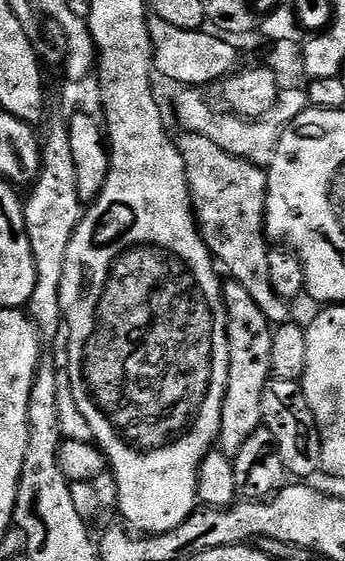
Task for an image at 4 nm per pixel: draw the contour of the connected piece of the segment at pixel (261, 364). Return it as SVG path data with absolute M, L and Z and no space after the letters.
M233 281L222 288L226 302L226 328L228 329L228 389L224 393L224 409L220 413L220 433L217 450L231 457L240 453L240 445L252 437L262 426L262 398L264 385L272 378L272 337L274 332L268 317L260 313L260 305L252 301L245 289Z

